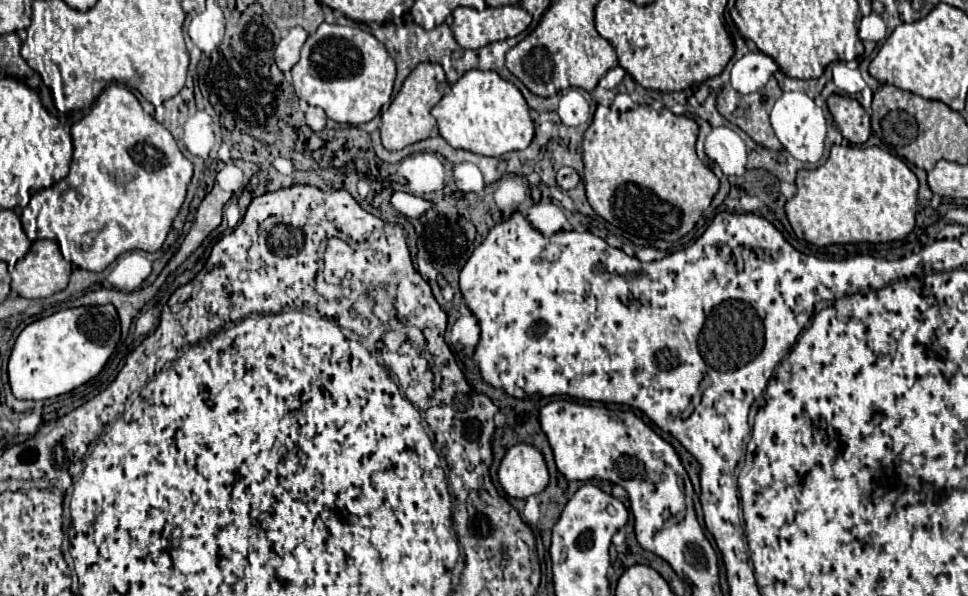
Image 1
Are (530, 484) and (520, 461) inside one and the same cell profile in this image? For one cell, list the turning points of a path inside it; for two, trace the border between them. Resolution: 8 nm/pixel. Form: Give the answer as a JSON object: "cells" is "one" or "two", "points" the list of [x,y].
{"cells":"one","points":[[524,481]]}

